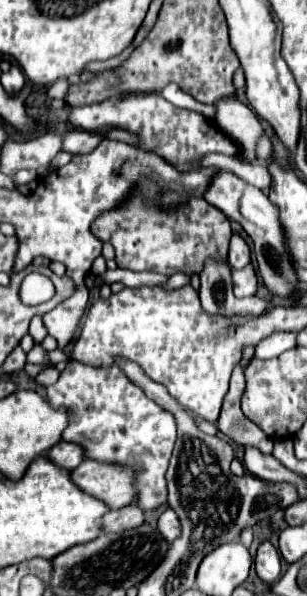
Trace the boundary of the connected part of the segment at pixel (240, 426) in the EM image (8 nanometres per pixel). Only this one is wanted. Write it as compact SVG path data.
M237 365L233 375L231 375L229 393L227 393L227 397L223 401L223 407L221 407L217 429L219 429L219 433L223 433L225 437L233 439L239 445L255 445L261 453L271 453L271 449L273 449L271 437L267 437L241 411L239 401L241 401L243 389L245 389L245 377L243 377L243 369Z

